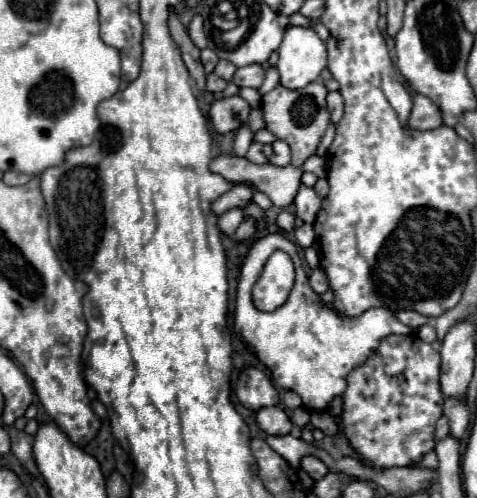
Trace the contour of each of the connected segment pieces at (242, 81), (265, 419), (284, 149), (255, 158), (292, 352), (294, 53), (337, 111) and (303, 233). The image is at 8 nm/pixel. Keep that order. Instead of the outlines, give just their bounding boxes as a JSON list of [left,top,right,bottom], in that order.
[[232,63,266,89],[256,405,292,435],[270,141,290,167],[246,141,268,163],[236,231,414,411],[278,27,326,89],[328,91,344,125],[294,223,314,247]]

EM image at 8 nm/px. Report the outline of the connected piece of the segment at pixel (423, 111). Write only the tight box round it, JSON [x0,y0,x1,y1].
[410,95,442,129]

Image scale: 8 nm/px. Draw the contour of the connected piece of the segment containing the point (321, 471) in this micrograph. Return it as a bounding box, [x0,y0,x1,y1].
[300,455,328,481]

